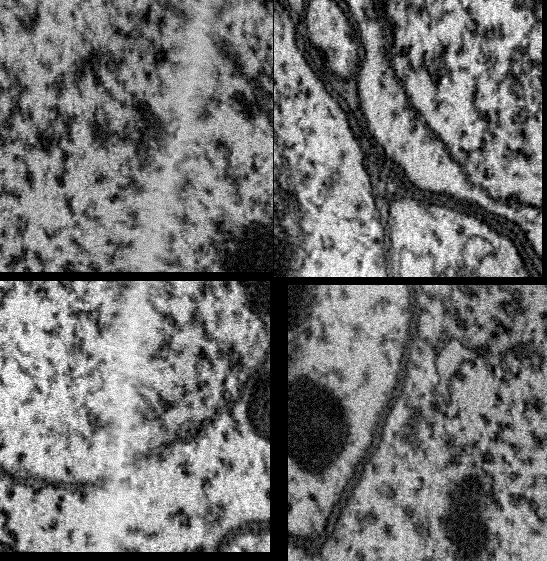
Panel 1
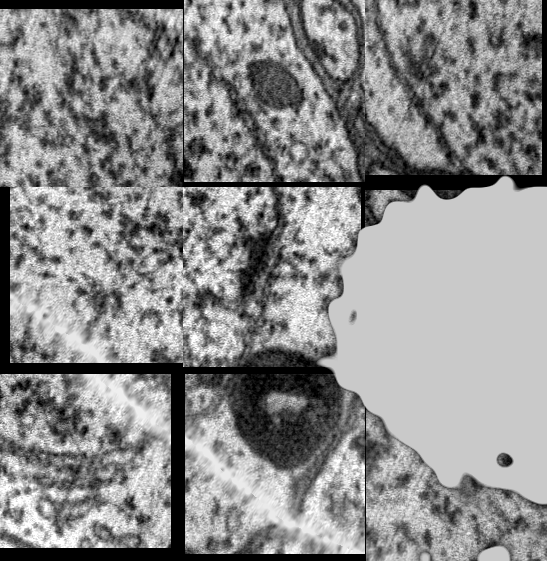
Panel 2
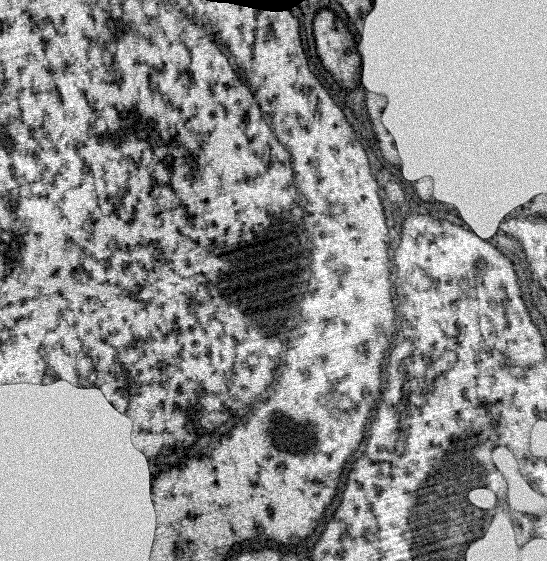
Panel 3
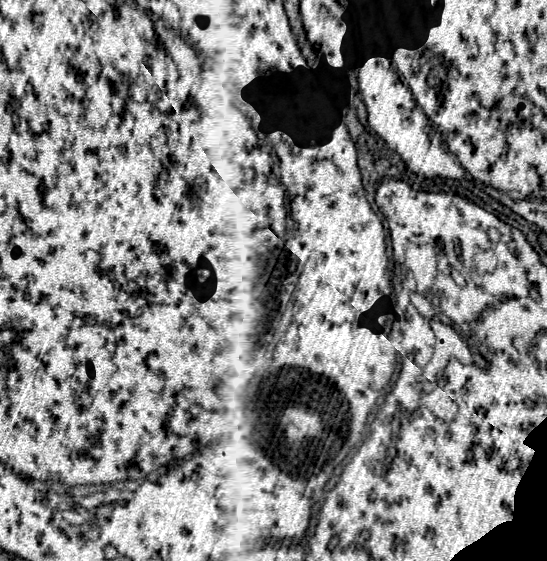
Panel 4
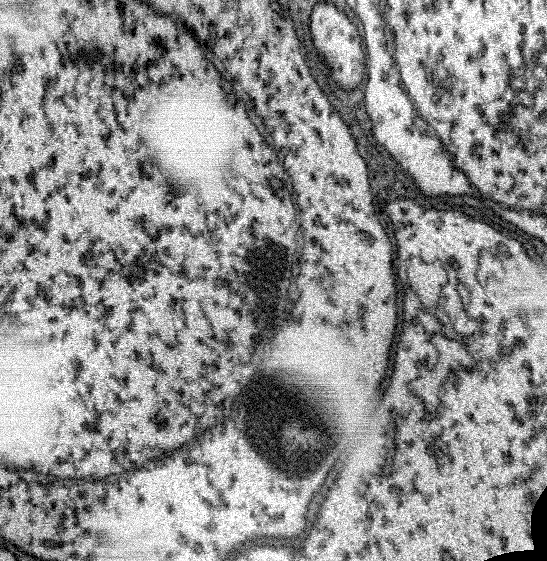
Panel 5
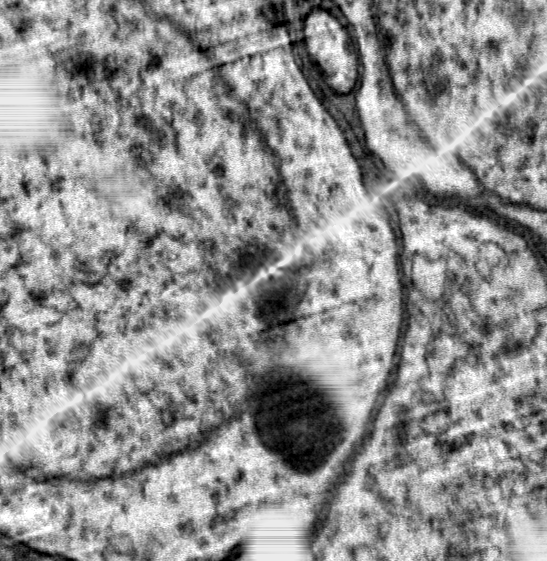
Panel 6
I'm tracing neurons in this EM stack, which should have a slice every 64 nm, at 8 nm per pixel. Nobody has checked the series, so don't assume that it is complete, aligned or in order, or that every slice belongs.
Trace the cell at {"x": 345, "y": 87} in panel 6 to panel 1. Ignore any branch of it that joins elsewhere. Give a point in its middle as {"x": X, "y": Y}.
{"x": 328, "y": 30}

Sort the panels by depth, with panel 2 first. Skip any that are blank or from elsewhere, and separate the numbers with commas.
2, 4, 5, 6, 1, 3

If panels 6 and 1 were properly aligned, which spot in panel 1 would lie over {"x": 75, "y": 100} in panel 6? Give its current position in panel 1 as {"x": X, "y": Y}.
{"x": 79, "y": 93}

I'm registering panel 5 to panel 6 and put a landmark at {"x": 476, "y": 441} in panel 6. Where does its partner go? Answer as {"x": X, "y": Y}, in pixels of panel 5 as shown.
{"x": 470, "y": 446}

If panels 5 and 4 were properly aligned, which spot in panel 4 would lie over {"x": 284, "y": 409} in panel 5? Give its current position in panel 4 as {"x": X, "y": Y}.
{"x": 291, "y": 410}

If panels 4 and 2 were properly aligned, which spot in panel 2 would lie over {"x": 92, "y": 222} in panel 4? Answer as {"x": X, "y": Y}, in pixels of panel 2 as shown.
{"x": 87, "y": 192}

